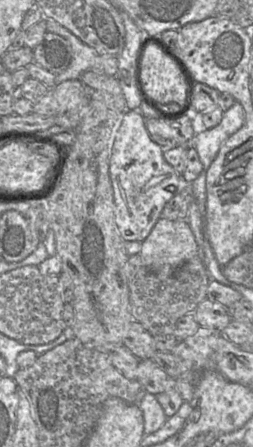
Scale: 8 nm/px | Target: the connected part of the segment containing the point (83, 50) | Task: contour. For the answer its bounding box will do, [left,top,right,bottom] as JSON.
[46,18,99,85]

